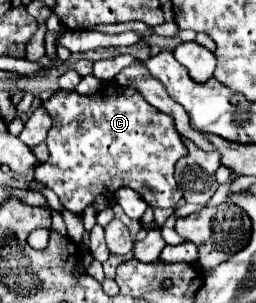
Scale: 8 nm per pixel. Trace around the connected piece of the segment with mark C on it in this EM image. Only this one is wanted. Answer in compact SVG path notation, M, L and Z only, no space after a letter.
M117 84L101 86L97 94L91 96L65 94L63 90L57 90L49 100L43 102L43 108L51 114L53 120L51 130L47 134L49 160L35 168L33 178L45 184L47 188L51 188L59 196L65 210L73 214L81 214L87 206L93 204L93 200L99 194L107 196L109 192L113 196L121 186L135 190L151 208L175 206L181 200L183 192L179 190L173 172L175 172L175 162L187 156L187 148L181 136L177 136L173 118L155 110L137 90L123 88Z

